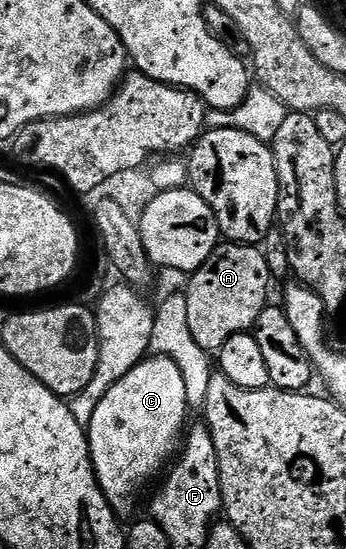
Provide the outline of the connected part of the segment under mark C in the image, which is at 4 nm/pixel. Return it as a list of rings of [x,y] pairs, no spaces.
[[[152,355],[141,359],[138,365],[134,365],[134,369],[130,369],[130,373],[126,373],[126,377],[119,379],[105,393],[102,401],[98,401],[86,429],[88,448],[98,485],[117,516],[125,517],[124,515],[130,514],[136,507],[140,490],[156,474],[159,476],[165,470],[164,462],[168,459],[168,450],[171,449],[176,434],[185,430],[184,418],[188,414],[190,408],[186,397],[186,381],[182,381],[178,365],[174,365],[174,361],[170,361],[165,355]]]

